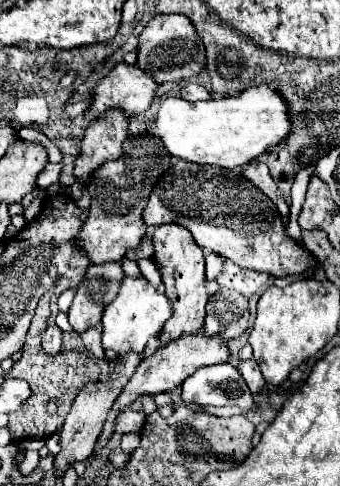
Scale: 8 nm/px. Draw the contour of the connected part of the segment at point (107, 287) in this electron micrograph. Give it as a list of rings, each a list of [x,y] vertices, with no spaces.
[[[109,262],[103,266],[89,266],[83,282],[75,290],[75,300],[69,308],[69,322],[75,332],[83,332],[99,324],[107,302],[113,302],[119,292],[119,282],[125,278],[121,262]]]

